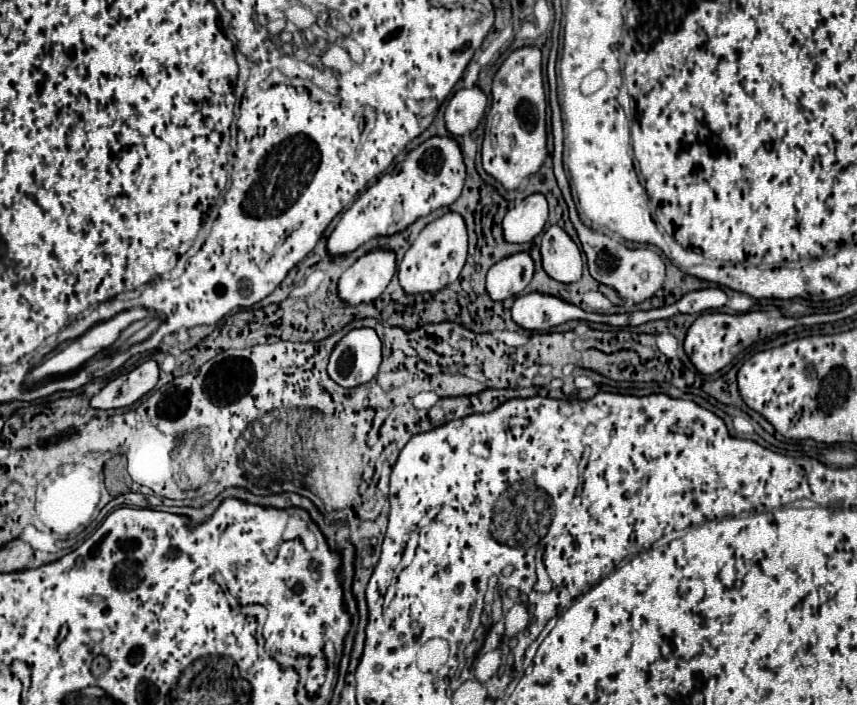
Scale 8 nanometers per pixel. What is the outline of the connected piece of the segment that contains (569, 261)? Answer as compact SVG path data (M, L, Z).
M553 225L543 233L541 261L545 273L559 283L577 283L581 279L581 251L559 225Z

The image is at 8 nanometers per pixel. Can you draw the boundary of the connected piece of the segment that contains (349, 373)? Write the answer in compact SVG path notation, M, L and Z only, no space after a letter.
M373 329L349 331L333 349L327 373L345 387L357 387L369 383L381 365L381 341Z

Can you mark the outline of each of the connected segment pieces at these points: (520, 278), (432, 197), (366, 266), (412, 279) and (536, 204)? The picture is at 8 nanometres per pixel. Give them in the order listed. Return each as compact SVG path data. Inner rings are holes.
M515 253L495 263L487 273L487 293L493 301L519 295L533 277L533 259L529 253Z
M451 137L427 139L423 145L405 155L405 159L397 167L397 173L383 175L373 187L363 191L357 201L343 213L337 227L327 239L329 257L343 257L375 237L391 237L395 233L401 233L419 217L451 205L461 195L463 181L465 163L457 141Z
M371 251L357 259L339 279L339 299L347 305L373 303L395 275L395 255L391 251Z
M447 213L439 219L435 219L433 223L429 223L419 237L415 239L415 243L409 247L409 251L405 253L397 277L399 283L403 287L403 291L407 295L417 295L417 293L437 293L441 291L445 285L453 283L467 259L467 229L465 229L465 221L459 213Z
M533 193L517 203L503 219L503 235L507 243L527 243L537 237L547 223L547 201L541 193Z

